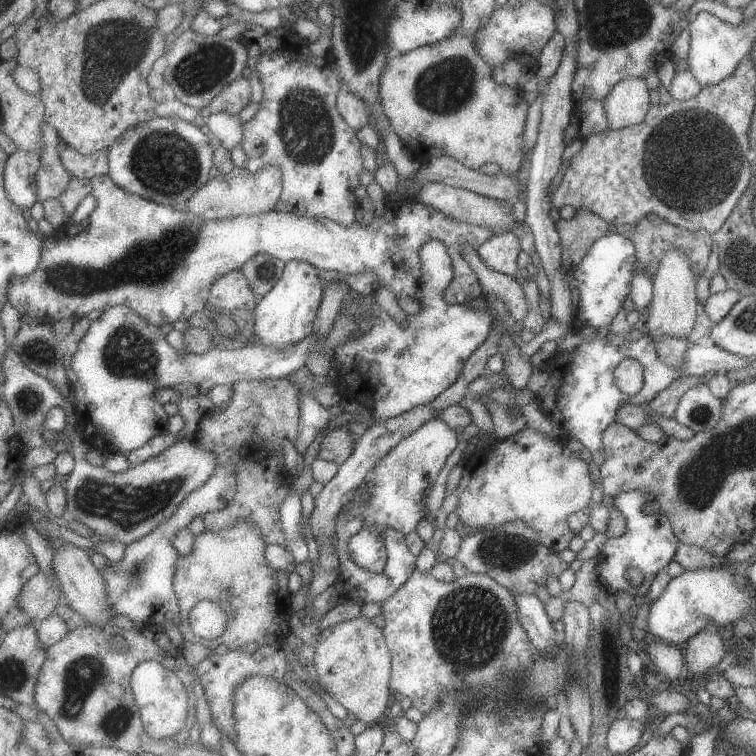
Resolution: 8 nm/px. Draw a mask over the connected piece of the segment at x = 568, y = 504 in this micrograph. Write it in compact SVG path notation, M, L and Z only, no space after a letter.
M525 427L507 438L492 438L487 446L477 447L463 464L462 477L454 492L458 498L456 513L462 523L477 529L495 530L505 522L521 520L525 526L535 530L543 546L558 553L567 549L569 540L574 536L568 526L569 519L574 512L591 504L593 485L588 464L578 452L567 448L564 436L553 440L553 434L545 436L539 430Z

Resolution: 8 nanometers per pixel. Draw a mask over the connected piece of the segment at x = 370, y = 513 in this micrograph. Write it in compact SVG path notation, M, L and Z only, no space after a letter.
M435 418L407 436L399 446L395 446L371 474L368 482L371 486L367 488L369 502L367 508L363 508L365 519L385 524L401 534L408 535L417 530L419 522L425 518L433 486L447 458L459 444L459 433L460 430L451 428L443 419Z

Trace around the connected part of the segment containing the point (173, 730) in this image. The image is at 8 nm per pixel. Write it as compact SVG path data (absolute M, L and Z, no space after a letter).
M145 661L134 670L132 686L146 731L159 740L186 733L189 693L179 676L157 661Z

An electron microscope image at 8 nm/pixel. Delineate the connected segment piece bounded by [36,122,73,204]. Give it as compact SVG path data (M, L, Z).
M45 122L41 126L46 138L42 164L37 172L37 200L42 204L49 199L59 199L65 194L72 174L65 168L59 156L59 145L61 140L59 131L55 126Z

